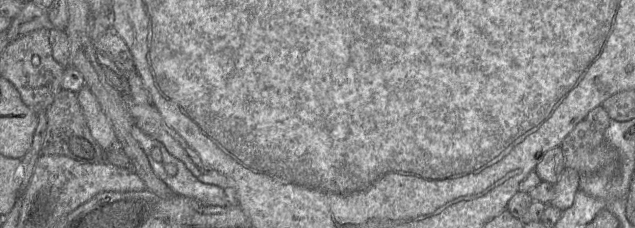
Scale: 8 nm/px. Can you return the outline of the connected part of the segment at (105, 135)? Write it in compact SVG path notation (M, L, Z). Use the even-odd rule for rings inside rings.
M87 85L76 94L92 137L104 151L108 150L117 141L110 120Z

